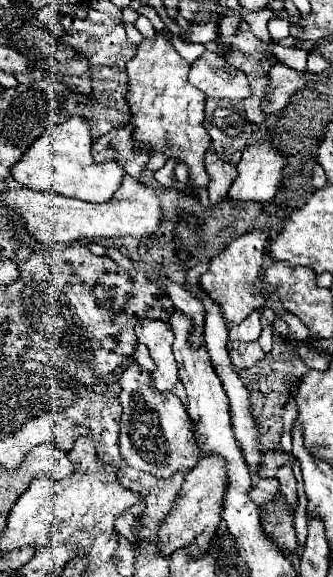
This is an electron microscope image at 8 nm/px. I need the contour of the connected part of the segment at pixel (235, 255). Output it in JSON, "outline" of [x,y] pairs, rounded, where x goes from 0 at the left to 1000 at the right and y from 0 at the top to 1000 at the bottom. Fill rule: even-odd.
{"outline":[[[751,400],[751,404],[709,411],[661,442],[649,442],[631,452],[625,470],[601,480],[607,501],[667,532],[673,549],[697,560],[733,556],[757,539],[793,532],[805,522],[793,508],[763,508],[769,494],[787,490],[787,477],[793,477],[787,438],[793,438],[799,418],[805,418],[799,400]]]}

